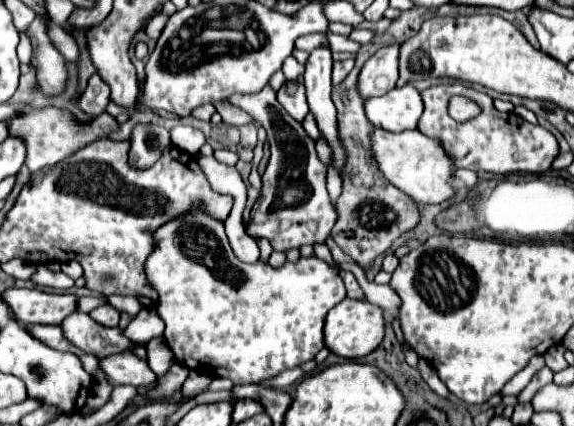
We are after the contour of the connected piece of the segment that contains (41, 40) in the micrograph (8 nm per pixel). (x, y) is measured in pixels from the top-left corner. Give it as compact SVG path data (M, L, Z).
M39 18L33 20L33 24L27 28L27 34L31 36L35 48L35 56L31 60L31 66L37 70L37 78L41 84L41 90L45 94L59 94L65 86L67 70L65 70L65 58L51 46L45 26Z

